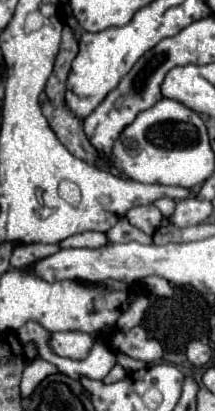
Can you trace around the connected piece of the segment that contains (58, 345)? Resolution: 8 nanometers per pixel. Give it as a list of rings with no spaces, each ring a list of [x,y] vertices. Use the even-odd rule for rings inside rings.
[[[53,332],[49,336],[49,348],[63,358],[81,360],[89,354],[95,340],[85,332]]]

